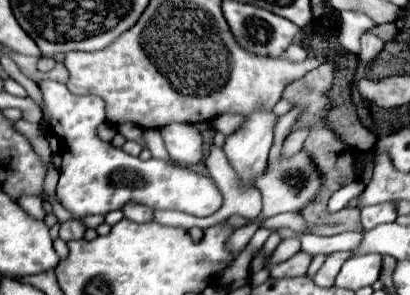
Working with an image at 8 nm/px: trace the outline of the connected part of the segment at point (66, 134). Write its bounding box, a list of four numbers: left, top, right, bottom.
[38,80,222,242]

